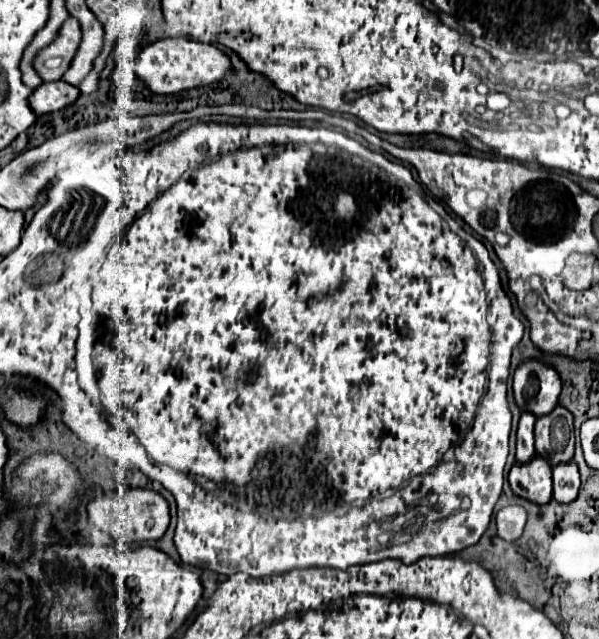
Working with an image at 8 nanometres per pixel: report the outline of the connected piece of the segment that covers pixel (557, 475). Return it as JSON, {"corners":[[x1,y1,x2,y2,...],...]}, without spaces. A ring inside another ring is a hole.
{"corners":[[561,463,553,469,553,499,559,503,575,501,579,493,579,471,577,465]]}

